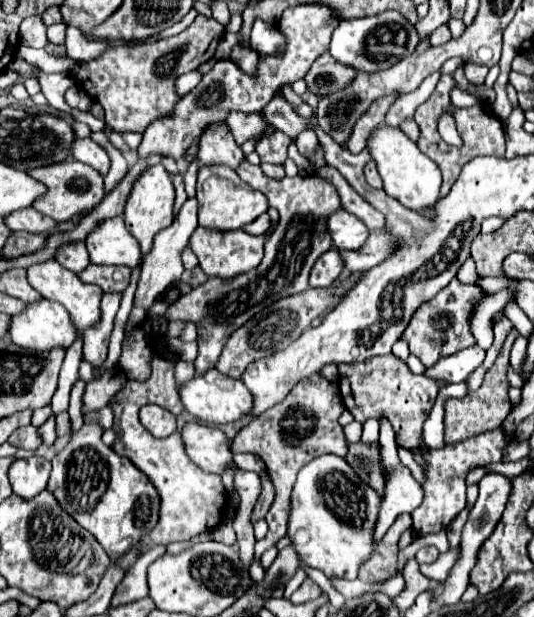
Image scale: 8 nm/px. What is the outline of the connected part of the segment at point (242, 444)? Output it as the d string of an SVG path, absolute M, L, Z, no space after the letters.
M313 373L311 377L299 381L281 403L255 417L237 433L233 441L233 453L253 453L261 457L275 485L275 501L265 517L269 523L269 533L261 541L257 541L255 559L261 559L263 551L273 547L287 533L289 493L293 489L297 471L319 455L335 453L343 457L347 453L347 441L343 435L343 427L339 425L339 417L343 411L345 405L339 397L339 391L335 391L335 387L325 377Z

